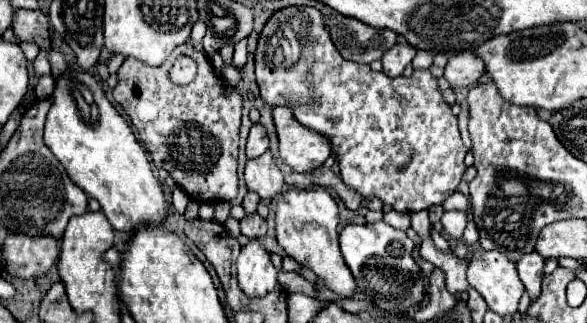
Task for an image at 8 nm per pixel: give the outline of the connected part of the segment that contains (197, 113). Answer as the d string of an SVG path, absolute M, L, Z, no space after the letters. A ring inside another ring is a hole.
M190 40L180 44L158 68L150 68L136 58L126 58L118 70L118 86L112 92L114 100L136 126L154 166L164 168L190 200L198 204L218 204L236 198L242 98L238 92L230 96L222 94L222 78L212 70L208 56L198 52ZM180 54L192 56L198 64L198 76L188 86L174 86L168 80L168 70Z

